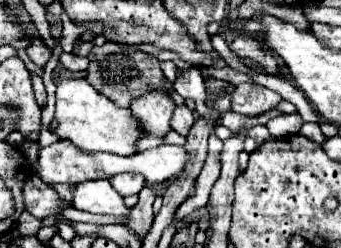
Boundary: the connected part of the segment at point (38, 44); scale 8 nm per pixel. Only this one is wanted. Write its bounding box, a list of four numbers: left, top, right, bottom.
[27,37,51,67]

